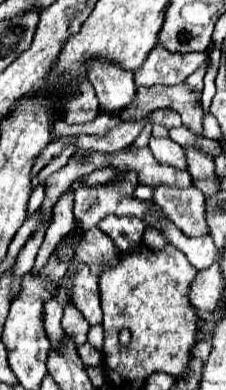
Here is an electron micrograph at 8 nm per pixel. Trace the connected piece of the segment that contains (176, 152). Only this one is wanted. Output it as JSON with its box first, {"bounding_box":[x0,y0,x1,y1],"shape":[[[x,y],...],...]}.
{"bounding_box":[150,139,188,169],"shape":[[[150,139],[150,149],[156,157],[158,163],[162,165],[174,165],[178,169],[186,169],[188,167],[188,161],[186,161],[186,153],[184,149],[174,143],[172,139]]]}

